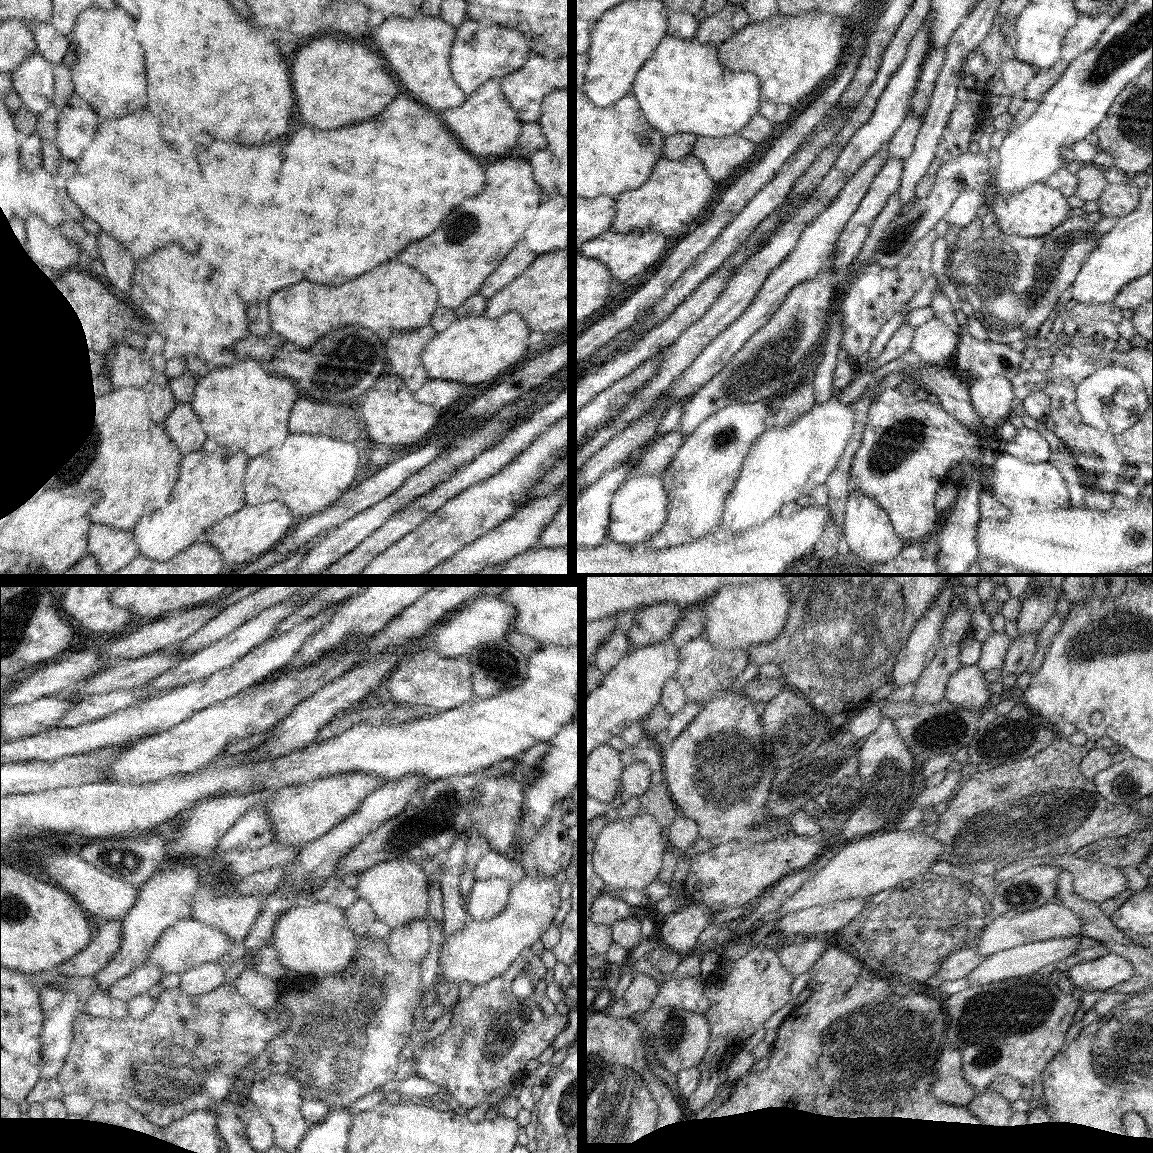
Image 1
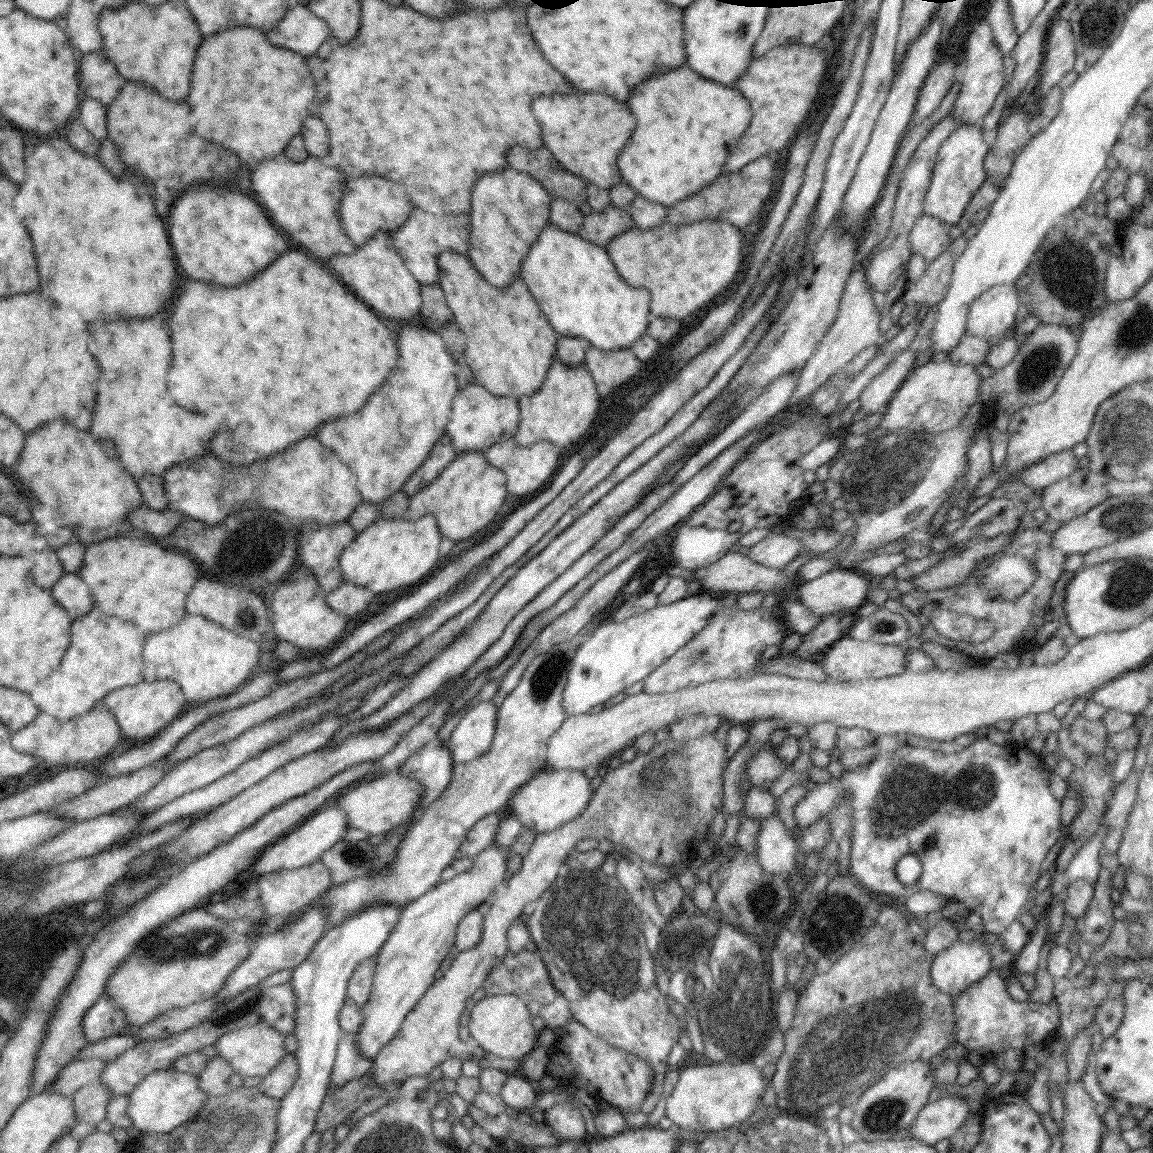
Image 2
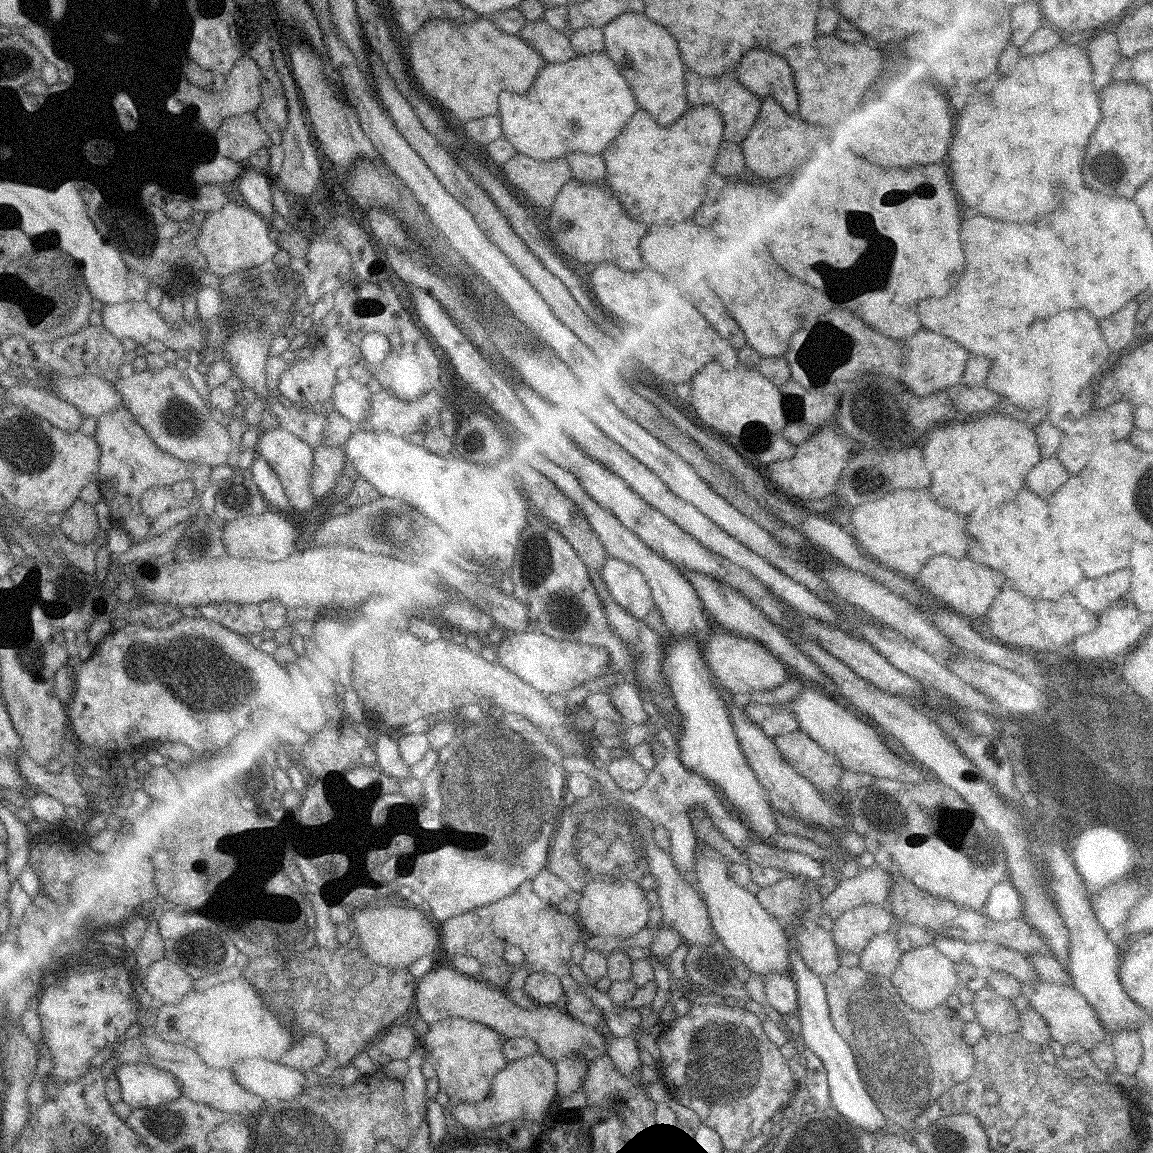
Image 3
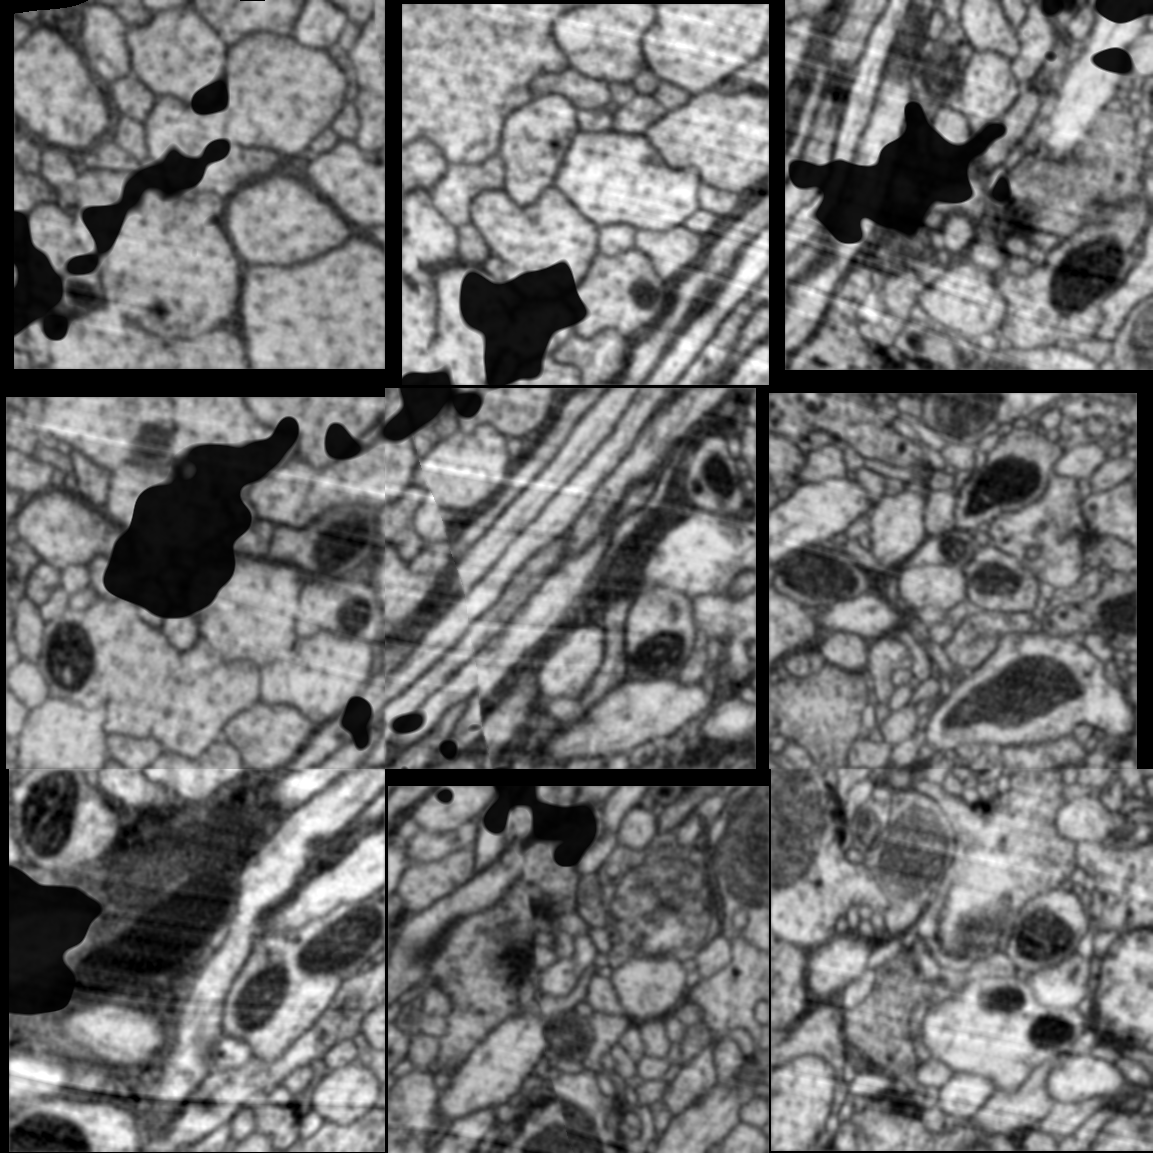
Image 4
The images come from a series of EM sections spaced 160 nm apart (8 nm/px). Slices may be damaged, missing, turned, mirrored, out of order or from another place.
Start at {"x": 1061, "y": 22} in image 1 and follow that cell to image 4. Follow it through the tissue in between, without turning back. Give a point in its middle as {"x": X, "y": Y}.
{"x": 989, "y": 88}

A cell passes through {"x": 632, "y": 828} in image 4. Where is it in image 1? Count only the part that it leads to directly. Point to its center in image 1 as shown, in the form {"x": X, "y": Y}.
{"x": 604, "y": 774}

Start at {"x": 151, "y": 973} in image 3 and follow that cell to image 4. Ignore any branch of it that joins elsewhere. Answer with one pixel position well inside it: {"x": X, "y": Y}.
{"x": 1066, "y": 985}

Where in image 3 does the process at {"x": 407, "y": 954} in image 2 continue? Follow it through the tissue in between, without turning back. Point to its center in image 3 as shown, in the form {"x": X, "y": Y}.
{"x": 748, "y": 933}

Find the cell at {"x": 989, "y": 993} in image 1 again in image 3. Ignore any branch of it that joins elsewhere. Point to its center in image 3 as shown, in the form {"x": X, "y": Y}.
{"x": 176, "y": 1132}

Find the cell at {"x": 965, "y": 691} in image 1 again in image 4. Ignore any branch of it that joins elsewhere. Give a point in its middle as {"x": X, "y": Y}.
{"x": 900, "y": 725}

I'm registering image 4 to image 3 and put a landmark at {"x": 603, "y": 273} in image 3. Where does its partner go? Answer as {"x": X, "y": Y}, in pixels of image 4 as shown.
{"x": 618, "y": 340}

